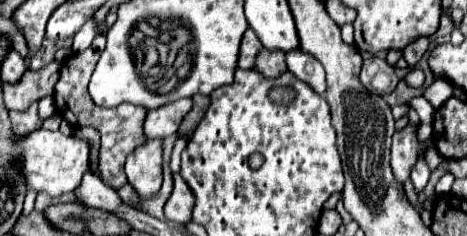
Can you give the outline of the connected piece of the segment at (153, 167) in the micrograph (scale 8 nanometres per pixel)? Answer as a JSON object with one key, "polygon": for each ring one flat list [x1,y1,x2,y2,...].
{"polygon":[[147,140,143,146,135,148,131,156,127,156,125,162,125,174,133,190,143,196,151,198,159,192,161,180,163,180,163,170,161,170,161,140]]}

